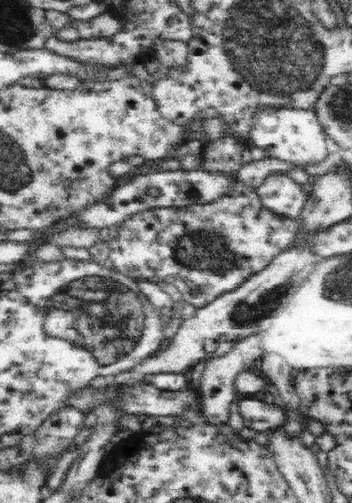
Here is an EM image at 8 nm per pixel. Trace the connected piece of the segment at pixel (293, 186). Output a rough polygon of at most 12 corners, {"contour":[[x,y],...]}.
{"contour":[[274,173],[256,191],[263,206],[297,218],[303,179]]}

